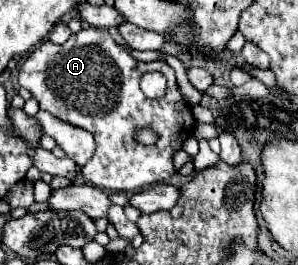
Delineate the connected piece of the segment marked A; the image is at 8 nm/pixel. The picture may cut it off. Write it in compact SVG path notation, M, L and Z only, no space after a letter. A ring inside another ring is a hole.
M81 29L63 45L41 41L19 69L19 85L31 91L43 111L65 123L73 123L95 137L97 149L93 161L81 167L81 175L89 185L99 189L137 191L143 185L167 181L177 173L173 155L195 131L195 117L177 87L175 71L163 61L135 61L113 41L107 29ZM147 71L159 71L167 77L165 97L147 99L143 95L139 79ZM139 127L153 127L161 139L151 147L135 143L133 133Z

